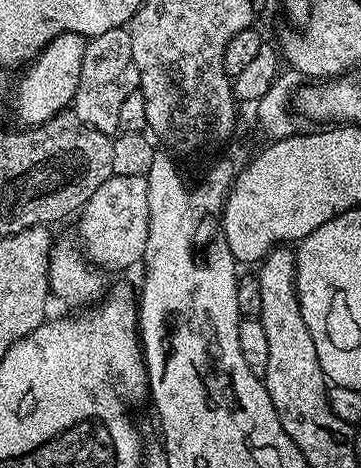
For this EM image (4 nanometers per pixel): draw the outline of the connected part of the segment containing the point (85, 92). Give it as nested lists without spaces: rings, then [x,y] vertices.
[[[119,27],[88,39],[85,56],[81,60],[81,80],[77,80],[73,113],[89,128],[115,136],[120,133],[117,116],[121,103],[128,98],[129,92],[138,89],[139,73],[133,60],[130,31],[126,27]]]

